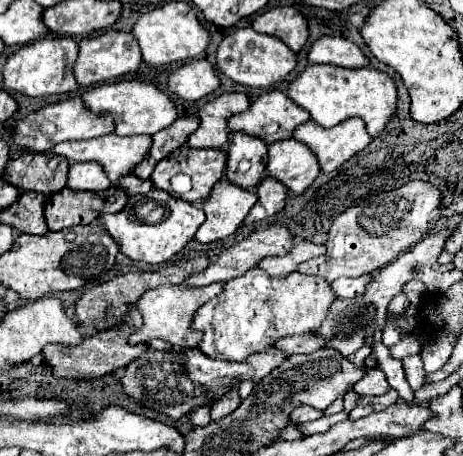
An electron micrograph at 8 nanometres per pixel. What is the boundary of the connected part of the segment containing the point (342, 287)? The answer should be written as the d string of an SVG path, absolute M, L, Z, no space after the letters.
M361 275L357 279L341 277L341 279L333 281L331 287L339 297L357 297L357 295L363 295L367 291L367 285L371 281L373 281L373 275Z

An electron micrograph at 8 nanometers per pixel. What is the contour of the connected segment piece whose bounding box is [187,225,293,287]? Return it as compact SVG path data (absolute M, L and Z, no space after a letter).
M273 225L273 227L267 227L263 231L253 231L247 239L239 241L237 245L225 249L217 261L213 261L205 271L201 273L193 273L189 279L187 279L187 285L191 287L203 287L203 285L209 285L209 283L217 283L217 281L227 281L227 279L235 279L235 277L241 277L245 271L249 271L251 267L257 267L259 265L259 259L265 259L265 257L277 257L277 255L287 255L289 251L293 249L293 235L287 227L283 225Z

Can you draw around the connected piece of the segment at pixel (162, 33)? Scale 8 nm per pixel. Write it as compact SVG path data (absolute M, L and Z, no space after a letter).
M167 1L143 13L133 25L131 33L141 47L143 61L149 65L169 65L175 61L195 59L207 49L209 43L209 31L199 23L197 11L181 1Z

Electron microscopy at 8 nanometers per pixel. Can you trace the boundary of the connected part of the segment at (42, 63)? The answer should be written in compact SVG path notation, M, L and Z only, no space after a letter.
M55 37L55 39L43 39L37 43L23 45L13 55L9 55L3 65L5 89L17 91L23 95L31 95L31 97L75 91L79 85L75 83L71 63L75 61L77 51L79 51L79 47L73 37Z

